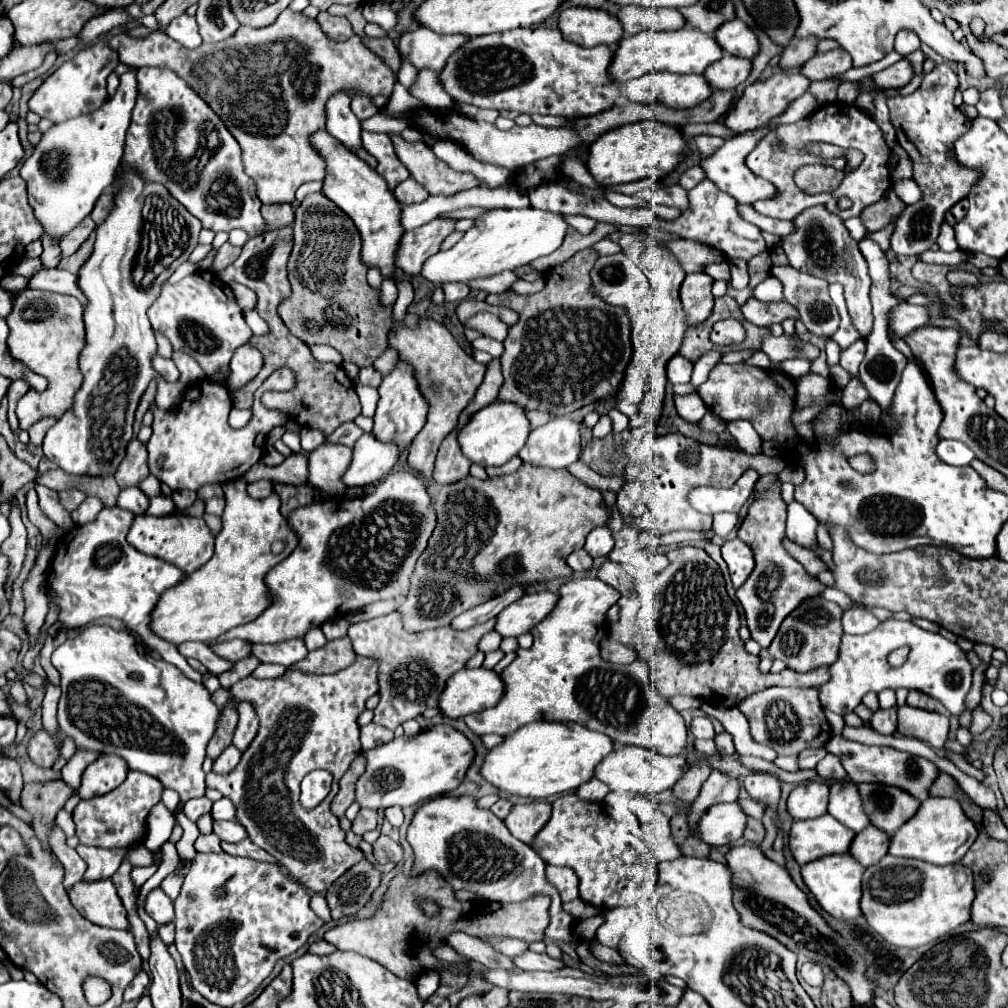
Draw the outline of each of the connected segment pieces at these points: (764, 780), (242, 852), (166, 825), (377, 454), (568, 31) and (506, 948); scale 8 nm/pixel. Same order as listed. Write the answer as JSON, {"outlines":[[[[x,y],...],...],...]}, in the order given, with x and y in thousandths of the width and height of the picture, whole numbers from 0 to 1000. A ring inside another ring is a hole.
{"outlines":[[[[745,768],[737,774],[739,784],[743,790],[755,798],[759,798],[758,810],[756,812],[759,819],[759,831],[755,836],[756,845],[768,855],[779,859],[780,853],[776,844],[767,843],[767,836],[771,831],[771,819],[769,819],[769,806],[775,792],[775,774],[765,768]]],[[[243,831],[241,835],[235,835],[235,837],[223,837],[219,835],[219,841],[229,847],[229,849],[241,849],[241,851],[251,851],[255,855],[265,855],[265,857],[275,857],[275,853],[265,847],[263,843],[259,843],[257,839],[253,839],[247,831]]],[[[158,796],[156,800],[150,802],[148,806],[148,827],[146,827],[146,833],[144,833],[144,839],[148,843],[158,843],[162,835],[166,835],[166,831],[170,829],[170,823],[174,821],[174,808],[162,798]]],[[[360,431],[350,442],[350,454],[338,478],[344,484],[376,478],[390,464],[394,454],[396,446],[392,446],[392,440],[376,440],[370,431]],[[352,466],[356,466],[356,478]]],[[[559,8],[553,16],[553,24],[559,38],[574,46],[610,46],[618,36],[612,18],[590,8]]],[[[497,931],[497,933],[481,933],[481,935],[485,935],[489,940],[493,940],[495,944],[499,944],[499,946],[503,946],[503,948],[515,948],[515,946],[519,946],[519,944],[523,944],[525,942],[525,937],[521,937],[519,933],[511,933],[511,931],[507,931],[507,933],[501,933],[501,931]]]]}

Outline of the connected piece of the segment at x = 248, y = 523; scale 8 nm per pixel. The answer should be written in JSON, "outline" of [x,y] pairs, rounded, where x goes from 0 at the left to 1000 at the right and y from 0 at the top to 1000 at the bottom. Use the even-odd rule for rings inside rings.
{"outline":[[[241,474],[221,480],[221,486],[225,500],[219,512],[221,526],[213,534],[211,554],[164,585],[150,607],[150,625],[174,641],[182,637],[207,639],[225,625],[253,615],[267,599],[265,581],[261,577],[263,569],[297,540],[295,528],[289,526],[287,516],[277,508],[279,494],[275,488],[261,496],[251,496],[245,490]],[[273,538],[283,540],[281,548],[271,546]]]}

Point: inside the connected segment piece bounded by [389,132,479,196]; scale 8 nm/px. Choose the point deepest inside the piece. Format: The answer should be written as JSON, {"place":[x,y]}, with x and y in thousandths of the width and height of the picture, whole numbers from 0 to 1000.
{"place":[422,166]}

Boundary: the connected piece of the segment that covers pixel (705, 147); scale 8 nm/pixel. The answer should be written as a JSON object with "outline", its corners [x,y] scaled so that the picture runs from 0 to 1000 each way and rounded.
{"outline":[[[691,133],[688,135],[688,145],[691,147],[691,151],[695,151],[695,155],[699,157],[701,153],[709,151],[713,145],[717,145],[717,137],[713,135],[703,135],[703,133]]]}

